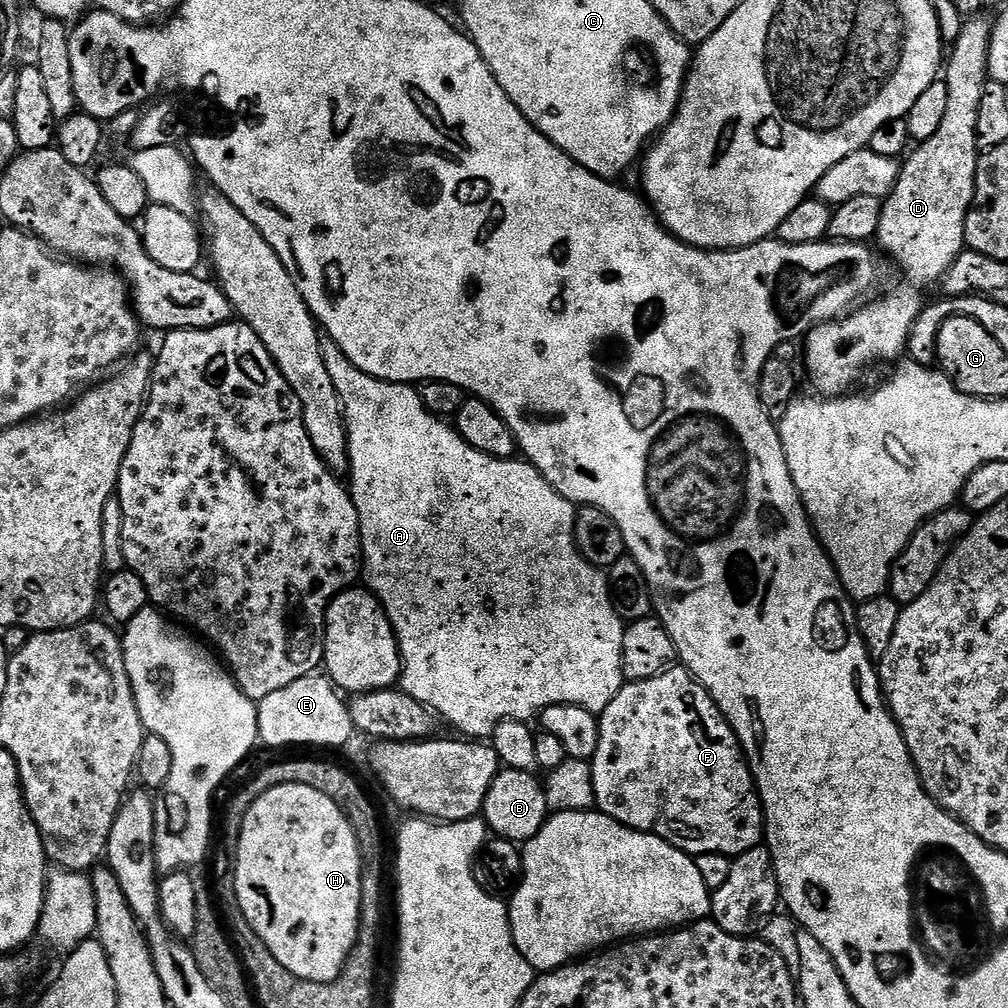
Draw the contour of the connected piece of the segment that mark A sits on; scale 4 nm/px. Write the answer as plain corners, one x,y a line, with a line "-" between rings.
321,335
320,349
326,370
330,370
330,382
334,382
334,390
338,390
340,404
344,407
344,425
348,431
348,472
352,476
350,491
360,523
362,572
365,577
368,575
367,587
384,607
396,631
401,662
399,687
410,694
410,698
434,709
447,727
449,724
457,728
461,732
457,733
464,738
491,737
503,720
532,722
541,712
559,704
582,706
597,714
604,712
626,683
622,666
622,638
626,624
608,597
607,575
586,562
576,548
574,522
577,505
558,494
558,490
542,478
531,462
523,458
499,460
474,450
474,446
464,441
447,419
426,410
419,391
413,385
379,380
358,370
329,336

